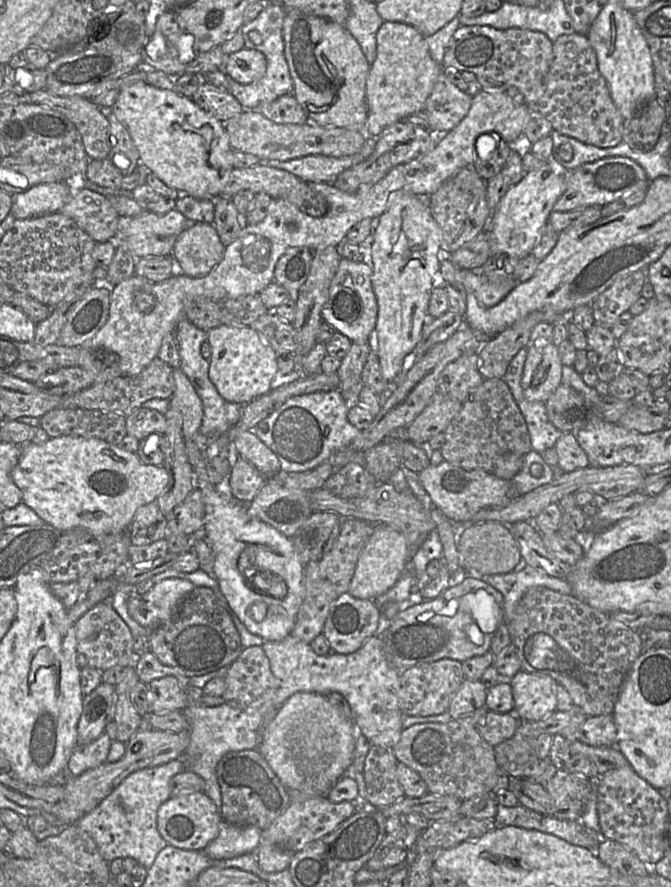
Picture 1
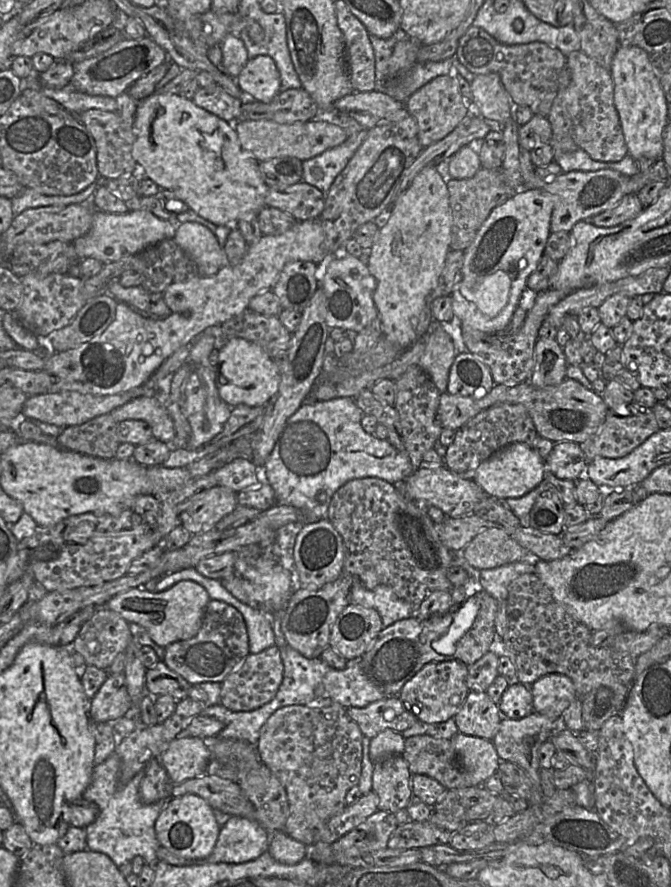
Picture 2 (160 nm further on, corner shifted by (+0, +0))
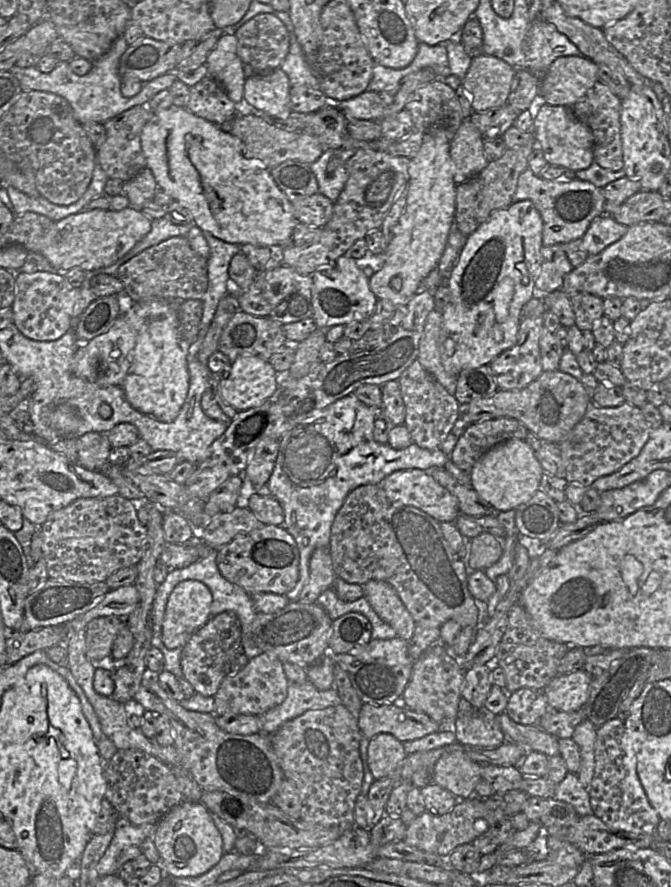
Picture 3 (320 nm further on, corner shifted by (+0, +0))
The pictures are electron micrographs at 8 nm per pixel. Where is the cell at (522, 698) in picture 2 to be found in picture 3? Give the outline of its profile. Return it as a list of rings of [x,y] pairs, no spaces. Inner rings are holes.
[[[524,687],[509,693],[505,712],[517,723],[537,725],[549,710],[543,690]]]

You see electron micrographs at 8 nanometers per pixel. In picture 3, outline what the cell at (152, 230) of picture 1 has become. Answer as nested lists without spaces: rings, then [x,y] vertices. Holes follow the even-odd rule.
[[[131,207],[120,211],[81,211],[56,222],[55,243],[40,253],[59,271],[91,271],[108,267],[126,255],[151,230],[151,223],[152,220],[141,210]]]

